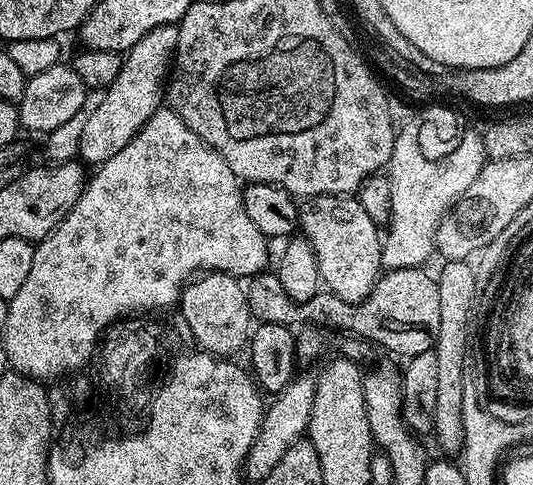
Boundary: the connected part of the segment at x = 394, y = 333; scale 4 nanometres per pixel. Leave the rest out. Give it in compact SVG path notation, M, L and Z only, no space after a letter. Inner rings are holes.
M416 267L414 269L393 269L388 268L375 282L371 293L365 300L352 304L349 301L342 301L337 294L330 291L320 292L317 298L317 305L323 308L327 321L335 329L352 329L360 333L367 341L376 341L383 349L391 353L400 353L403 359L416 357L425 351L434 349L437 331L441 327L441 298L437 296L437 280L426 273L426 268Z

